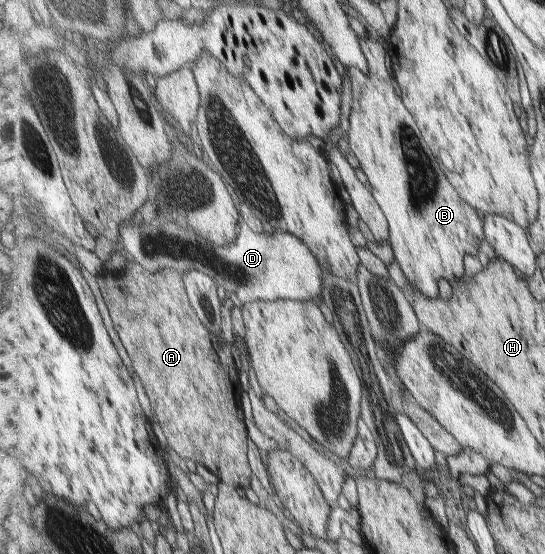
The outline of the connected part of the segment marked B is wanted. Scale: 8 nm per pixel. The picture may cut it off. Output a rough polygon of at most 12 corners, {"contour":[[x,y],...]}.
{"contour":[[361,39],[345,130],[411,291],[438,298],[478,256],[457,194]]}

